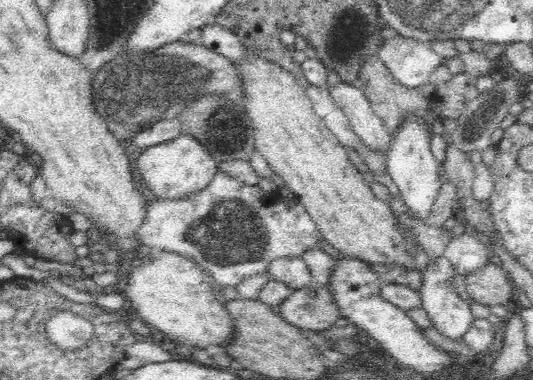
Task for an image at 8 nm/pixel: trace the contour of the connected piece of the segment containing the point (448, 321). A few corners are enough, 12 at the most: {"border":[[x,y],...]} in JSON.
{"border":[[430,259],[418,292],[433,327],[453,343],[474,318],[453,289],[453,265]]}

